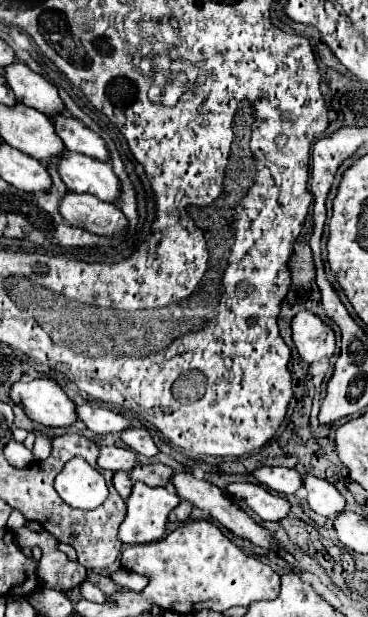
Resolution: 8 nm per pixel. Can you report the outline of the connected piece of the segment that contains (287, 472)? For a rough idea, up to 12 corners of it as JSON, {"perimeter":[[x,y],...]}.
{"perimeter":[[259,467],[253,477],[267,489],[293,495],[301,475],[287,467]]}

